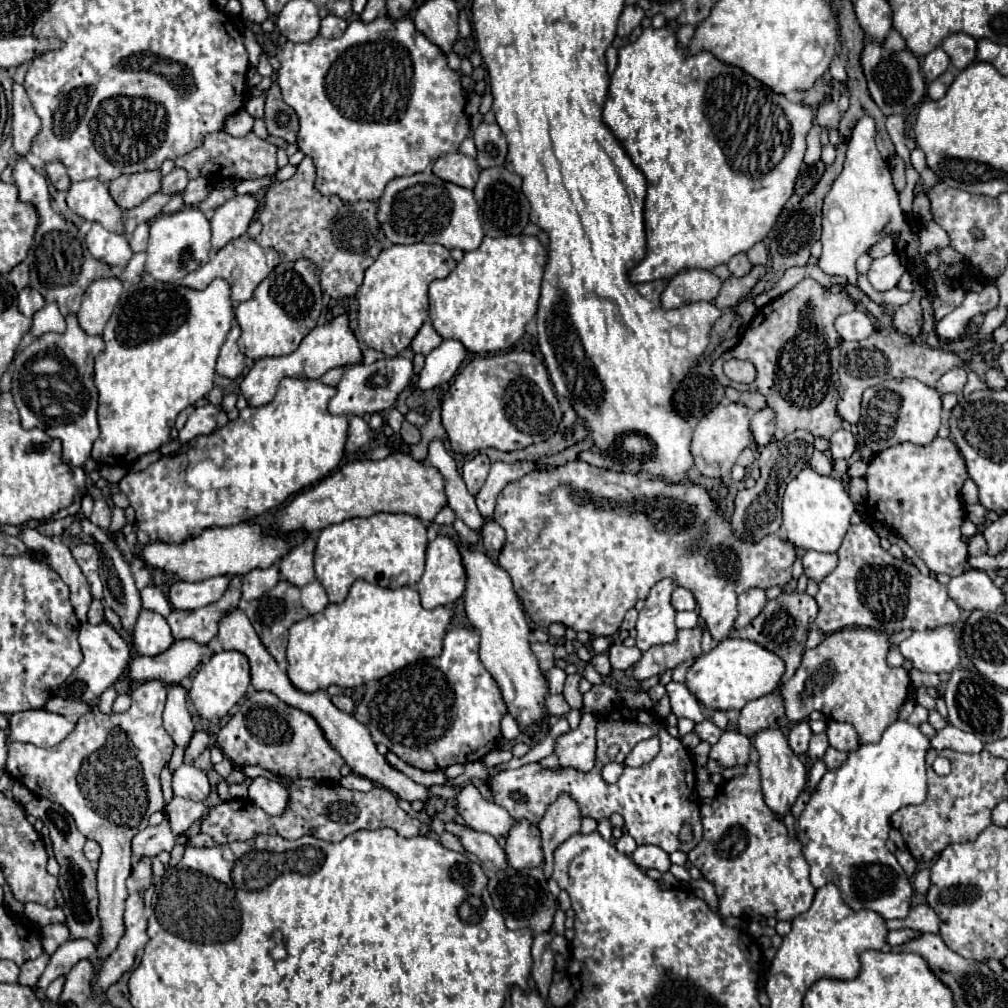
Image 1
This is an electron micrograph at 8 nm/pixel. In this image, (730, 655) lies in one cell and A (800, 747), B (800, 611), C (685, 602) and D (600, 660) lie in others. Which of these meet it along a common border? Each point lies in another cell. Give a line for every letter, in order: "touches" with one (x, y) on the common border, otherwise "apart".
A: apart
B: touches (771, 650)
C: apart
D: apart

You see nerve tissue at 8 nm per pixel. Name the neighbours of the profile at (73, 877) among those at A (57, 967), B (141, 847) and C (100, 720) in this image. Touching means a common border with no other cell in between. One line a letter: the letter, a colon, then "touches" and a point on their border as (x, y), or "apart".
A: touches (85, 938)
B: apart
C: touches (66, 811)

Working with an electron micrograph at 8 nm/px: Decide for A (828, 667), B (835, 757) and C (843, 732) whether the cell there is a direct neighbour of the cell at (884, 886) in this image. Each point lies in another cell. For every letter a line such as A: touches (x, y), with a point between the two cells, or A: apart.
A: touches (881, 735)
B: touches (840, 764)
C: touches (854, 749)

